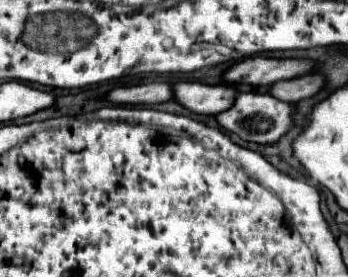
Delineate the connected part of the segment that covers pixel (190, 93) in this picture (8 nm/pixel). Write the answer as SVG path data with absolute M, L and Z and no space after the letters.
M178 81L172 85L174 101L192 113L216 115L232 107L236 91L226 85L206 85L198 81Z

